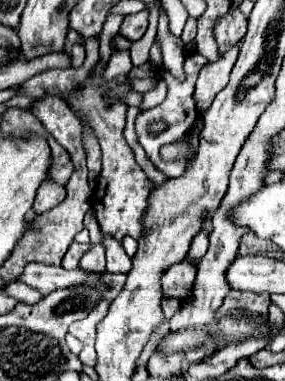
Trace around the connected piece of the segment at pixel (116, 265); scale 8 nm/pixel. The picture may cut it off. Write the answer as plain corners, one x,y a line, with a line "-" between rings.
103,236
107,246
107,272
111,274
127,274
131,268
131,258
125,254
123,244
113,236

